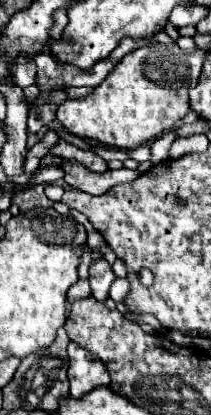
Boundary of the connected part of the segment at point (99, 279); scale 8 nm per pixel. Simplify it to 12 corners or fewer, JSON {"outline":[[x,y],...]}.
{"outline":[[107,260],[89,268],[93,296],[99,302],[109,298],[109,288],[117,276]]}

